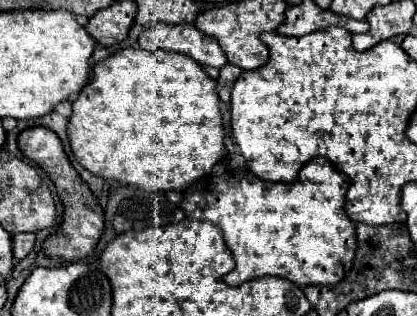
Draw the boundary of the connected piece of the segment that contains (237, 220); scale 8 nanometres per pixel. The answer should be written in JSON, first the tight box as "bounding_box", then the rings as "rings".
{"bounding_box":[181,158,357,286],"rings":[[[313,158],[313,160],[309,160],[309,162],[303,164],[301,172],[297,174],[297,180],[293,180],[293,182],[269,182],[269,180],[261,180],[261,178],[257,178],[249,170],[229,170],[223,176],[205,176],[205,178],[193,182],[189,188],[185,188],[185,194],[183,194],[183,200],[181,200],[181,208],[183,208],[183,212],[185,212],[187,218],[207,220],[207,222],[217,224],[221,228],[223,240],[229,246],[229,250],[233,252],[233,256],[235,256],[235,268],[225,276],[225,282],[229,286],[239,286],[239,284],[243,284],[247,280],[261,278],[261,276],[281,276],[281,278],[291,280],[297,286],[307,286],[307,284],[325,284],[325,286],[329,286],[329,284],[337,284],[349,272],[349,268],[353,266],[353,256],[355,256],[355,244],[357,244],[355,224],[349,220],[349,216],[343,210],[347,186],[349,186],[349,178],[345,174],[337,172],[337,168],[333,168],[333,164],[329,164],[329,160],[325,160],[325,158]]]}

